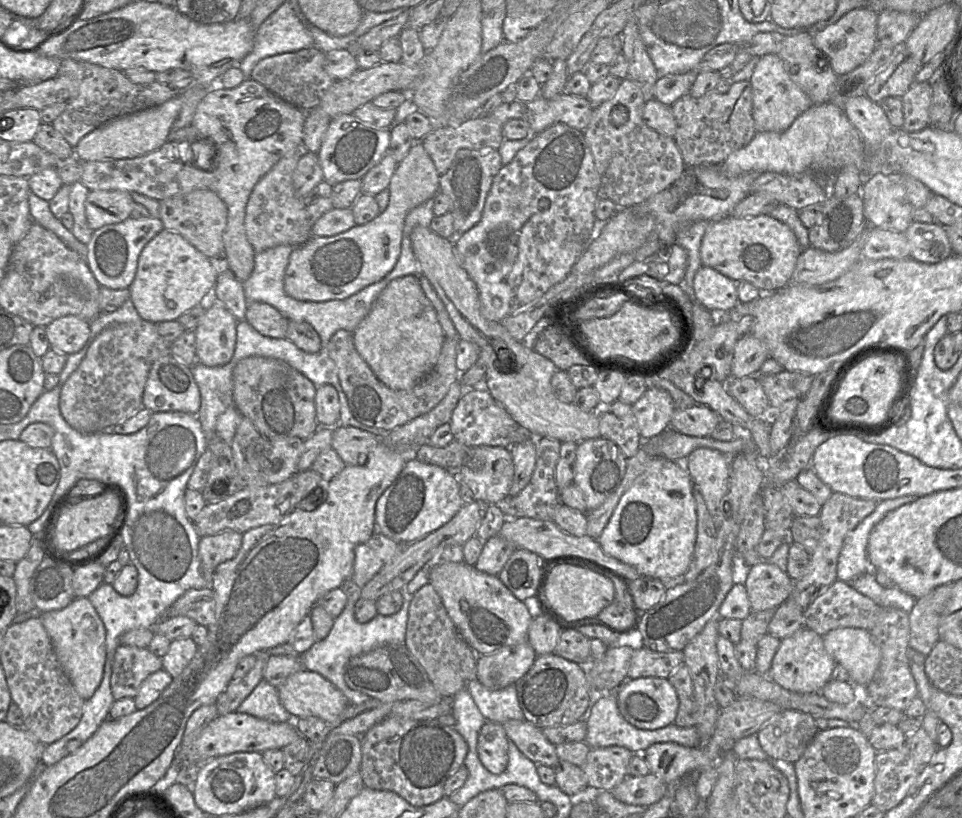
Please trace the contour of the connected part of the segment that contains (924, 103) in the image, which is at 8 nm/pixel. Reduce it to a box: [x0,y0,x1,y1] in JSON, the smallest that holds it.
[901,82,932,132]

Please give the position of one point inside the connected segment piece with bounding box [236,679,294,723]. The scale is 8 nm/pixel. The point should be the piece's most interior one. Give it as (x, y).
(263, 702)

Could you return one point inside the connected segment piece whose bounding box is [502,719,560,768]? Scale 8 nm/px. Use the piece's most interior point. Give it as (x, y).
(530, 740)

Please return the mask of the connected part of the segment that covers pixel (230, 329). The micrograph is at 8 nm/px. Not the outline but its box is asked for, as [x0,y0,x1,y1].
[194,302,237,367]

